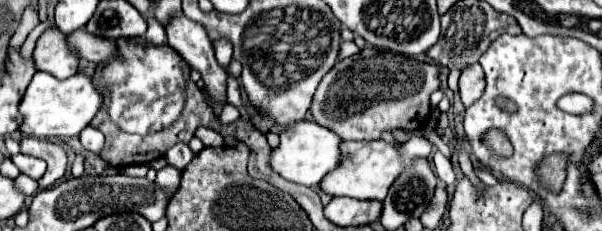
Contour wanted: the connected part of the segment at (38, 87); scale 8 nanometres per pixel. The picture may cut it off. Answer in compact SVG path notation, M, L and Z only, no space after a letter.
M35 73L29 87L25 89L19 111L23 115L23 123L19 125L19 131L29 137L75 137L79 135L91 119L97 115L101 107L101 93L93 87L91 77L85 75L73 75L69 79L55 79L49 73Z

